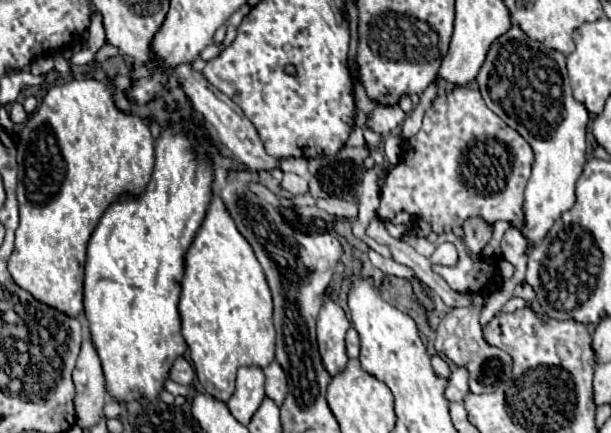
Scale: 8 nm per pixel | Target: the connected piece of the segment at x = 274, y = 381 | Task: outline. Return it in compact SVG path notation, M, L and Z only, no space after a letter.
M270 363L264 369L264 375L266 375L266 387L264 387L266 397L270 397L280 407L286 397L286 375L278 363Z

